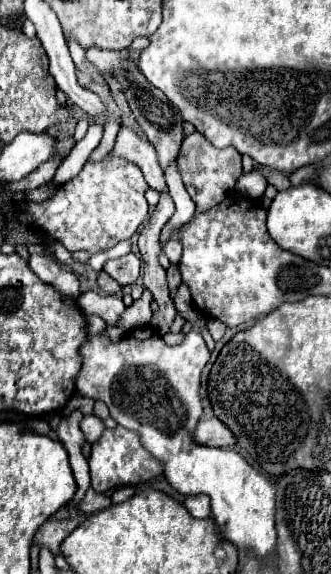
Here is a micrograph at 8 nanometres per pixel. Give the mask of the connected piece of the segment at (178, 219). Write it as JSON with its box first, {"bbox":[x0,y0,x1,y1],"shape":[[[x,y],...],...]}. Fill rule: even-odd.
{"bbox":[160,163,196,245],"shape":[[[172,163],[172,165],[166,169],[164,177],[166,177],[166,183],[168,183],[168,191],[170,191],[172,199],[174,199],[176,213],[170,217],[170,221],[168,221],[168,223],[164,225],[164,229],[162,229],[162,235],[160,235],[160,243],[162,243],[162,245],[166,245],[168,239],[172,237],[172,233],[174,233],[174,229],[178,229],[180,225],[188,223],[188,221],[194,217],[194,211],[196,211],[194,201],[190,199],[190,195],[188,195],[186,189],[182,187],[182,179],[180,179],[180,175],[178,175],[176,163]]]}

